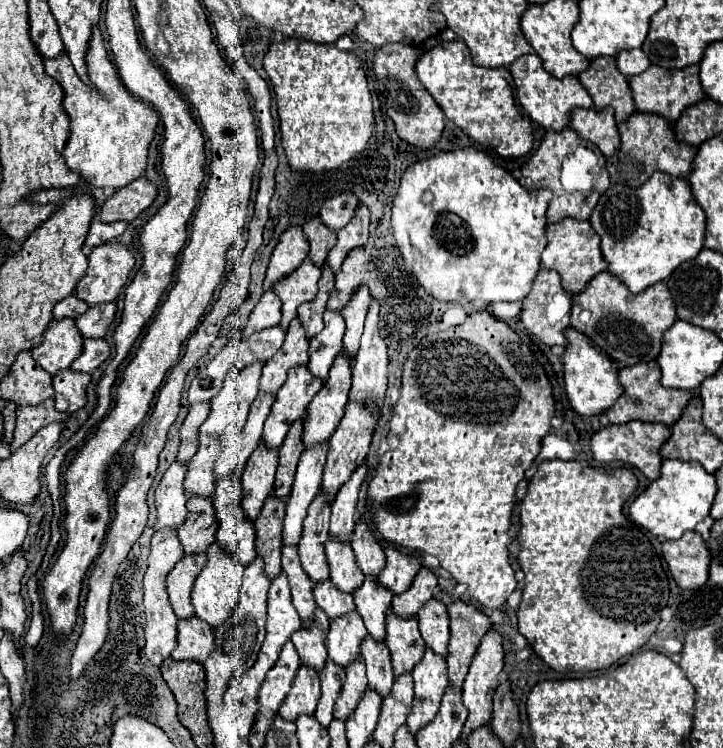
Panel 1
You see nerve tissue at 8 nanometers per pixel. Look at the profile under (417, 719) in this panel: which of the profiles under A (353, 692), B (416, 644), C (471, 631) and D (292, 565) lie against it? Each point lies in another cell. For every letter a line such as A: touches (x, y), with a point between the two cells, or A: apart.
A: apart
B: touches (419, 661)
C: touches (447, 672)
D: apart

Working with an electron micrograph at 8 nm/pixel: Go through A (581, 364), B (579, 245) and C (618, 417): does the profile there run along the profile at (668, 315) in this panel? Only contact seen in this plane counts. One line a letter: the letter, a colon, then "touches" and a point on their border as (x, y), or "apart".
A: touches (595, 345)
B: touches (588, 282)
C: touches (637, 363)

